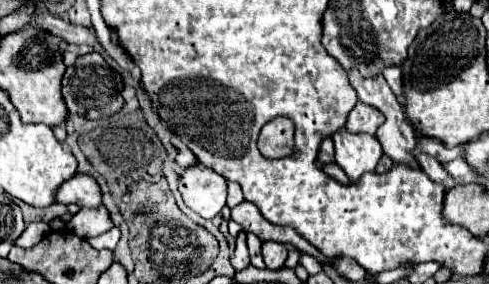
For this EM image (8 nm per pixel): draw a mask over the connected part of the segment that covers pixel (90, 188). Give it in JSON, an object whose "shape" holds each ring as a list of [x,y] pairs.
{"shape":[[[86,174],[72,176],[54,194],[56,202],[78,204],[78,206],[88,206],[88,208],[100,206],[100,198],[102,198],[102,192],[100,192],[96,180]]]}

